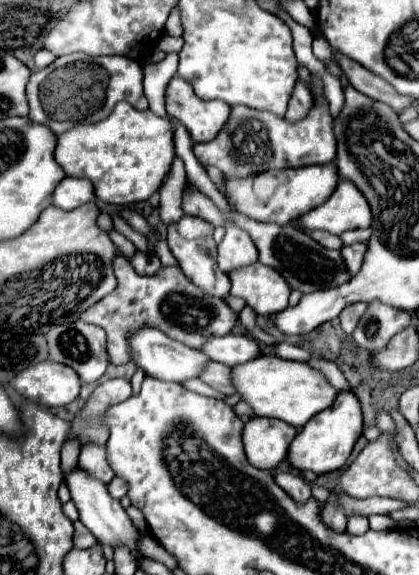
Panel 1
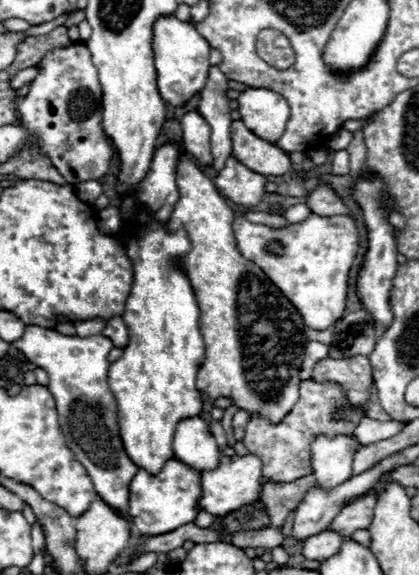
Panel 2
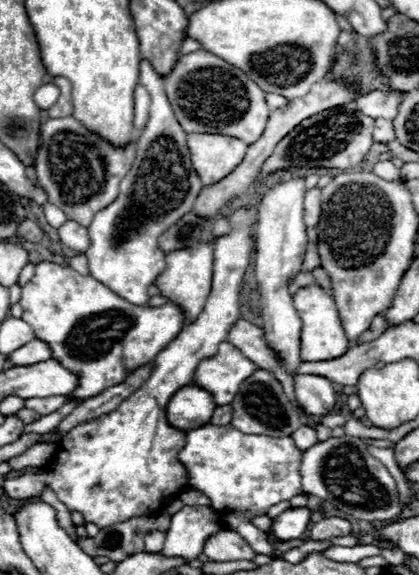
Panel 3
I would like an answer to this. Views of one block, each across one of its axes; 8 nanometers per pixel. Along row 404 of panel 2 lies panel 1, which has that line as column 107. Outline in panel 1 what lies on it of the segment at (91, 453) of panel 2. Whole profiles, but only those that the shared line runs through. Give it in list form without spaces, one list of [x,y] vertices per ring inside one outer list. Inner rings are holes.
[[[84,52],[56,58],[50,66],[32,72],[26,86],[30,118],[48,126],[56,136],[76,124],[94,124],[112,112],[118,102],[128,102],[136,110],[146,110],[148,100],[142,92],[142,66],[124,56],[92,58]]]

